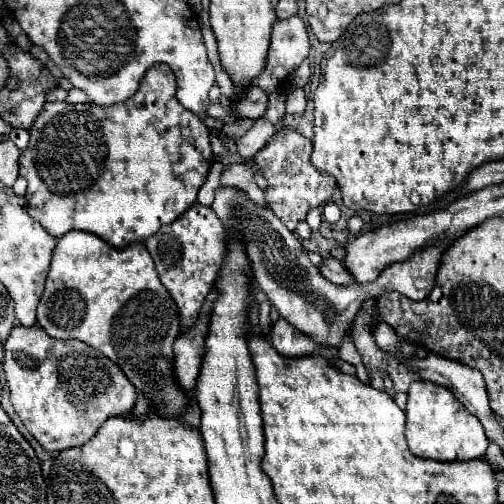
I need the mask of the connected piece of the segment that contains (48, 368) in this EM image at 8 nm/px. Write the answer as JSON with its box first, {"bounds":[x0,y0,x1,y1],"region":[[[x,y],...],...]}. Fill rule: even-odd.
{"bounds":[2,326,138,452],"region":[[[40,326],[12,328],[2,368],[16,414],[48,452],[86,444],[110,416],[128,414],[138,400],[118,364],[80,340],[54,340]]]}

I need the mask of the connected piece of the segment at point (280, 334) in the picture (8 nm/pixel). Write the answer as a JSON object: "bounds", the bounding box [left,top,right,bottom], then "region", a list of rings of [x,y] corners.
{"bounds":[270,318,316,358],"region":[[[280,318],[272,326],[270,340],[272,340],[272,346],[276,348],[276,352],[286,358],[302,358],[302,356],[312,354],[316,348],[316,344],[310,338],[306,338],[298,330],[294,330],[294,326],[290,326],[284,318]]]}

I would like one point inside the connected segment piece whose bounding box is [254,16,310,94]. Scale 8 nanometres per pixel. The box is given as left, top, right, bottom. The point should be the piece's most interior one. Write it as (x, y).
(290, 44)

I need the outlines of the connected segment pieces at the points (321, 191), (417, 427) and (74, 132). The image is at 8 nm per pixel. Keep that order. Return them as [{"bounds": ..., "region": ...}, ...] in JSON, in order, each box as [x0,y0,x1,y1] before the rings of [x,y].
[{"bounds":[254,128,336,232],"region":[[[280,128],[266,142],[266,146],[254,156],[254,162],[260,166],[264,178],[268,180],[268,190],[264,192],[266,200],[272,212],[292,232],[296,230],[298,222],[306,220],[310,208],[320,208],[326,202],[330,202],[336,188],[336,178],[316,170],[310,162],[310,154],[312,154],[312,140],[304,138],[294,128]]]},{"bounds":[406,380,488,462],"region":[[[416,380],[408,390],[406,404],[406,442],[408,450],[414,456],[430,458],[436,462],[462,462],[476,460],[486,454],[488,438],[482,430],[482,424],[476,416],[472,416],[462,402],[454,398],[454,394],[438,384],[428,380]]]},{"bounds":[20,66,212,248],"region":[[[152,66],[146,72],[146,78],[142,80],[142,86],[134,98],[128,102],[122,102],[118,106],[96,106],[96,104],[70,104],[70,102],[48,102],[42,108],[42,114],[36,118],[32,130],[30,130],[30,144],[28,148],[20,154],[20,174],[28,180],[28,190],[26,190],[26,200],[28,200],[28,214],[38,220],[48,234],[54,238],[62,238],[70,230],[82,230],[96,234],[104,242],[116,248],[124,248],[130,242],[144,242],[152,234],[160,230],[160,226],[174,222],[174,218],[180,218],[194,202],[198,196],[200,186],[206,182],[208,170],[212,166],[212,150],[210,150],[210,138],[208,138],[208,128],[204,122],[186,110],[174,96],[174,74],[170,74],[170,68],[166,66]]]}]

